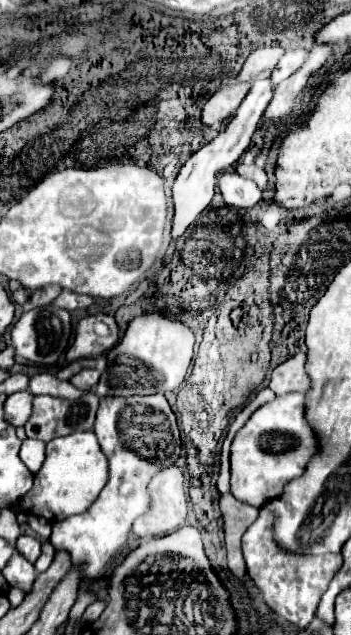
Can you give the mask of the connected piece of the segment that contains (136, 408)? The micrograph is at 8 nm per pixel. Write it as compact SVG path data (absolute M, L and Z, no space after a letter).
M161 393L149 397L103 397L97 411L95 435L109 459L109 481L85 513L53 523L49 539L57 551L71 555L73 565L79 565L87 579L105 573L113 557L127 547L133 521L149 507L149 481L161 469L171 467L183 451L175 413Z

